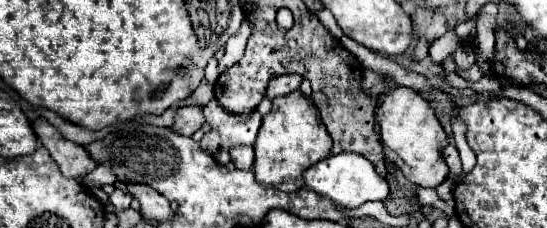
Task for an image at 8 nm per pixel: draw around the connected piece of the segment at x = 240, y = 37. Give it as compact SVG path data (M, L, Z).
M246 16L246 18L242 20L238 32L226 42L226 54L218 60L218 70L220 70L220 74L222 74L228 66L232 66L234 62L238 62L238 60L242 58L246 40L248 40L248 36L250 36L250 32L252 32L252 28L250 28L252 22L254 22L254 20L250 20L250 16Z

